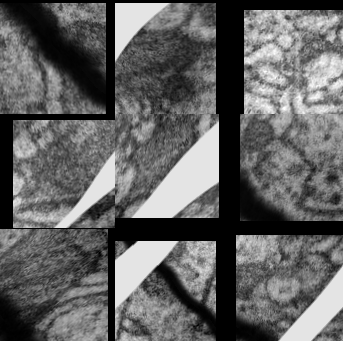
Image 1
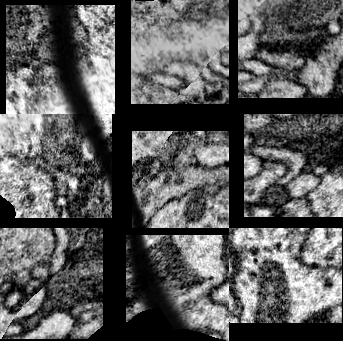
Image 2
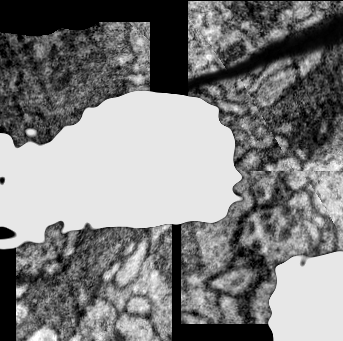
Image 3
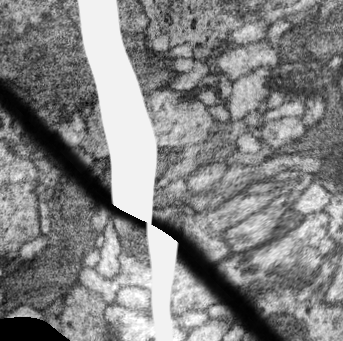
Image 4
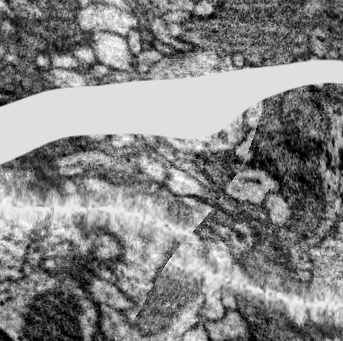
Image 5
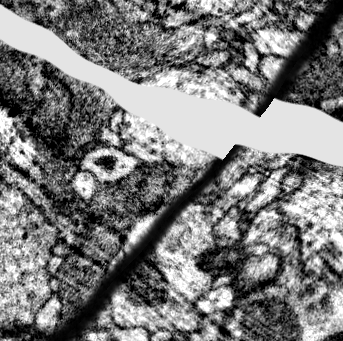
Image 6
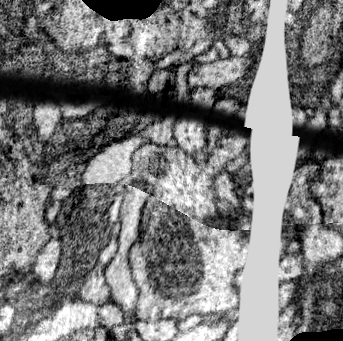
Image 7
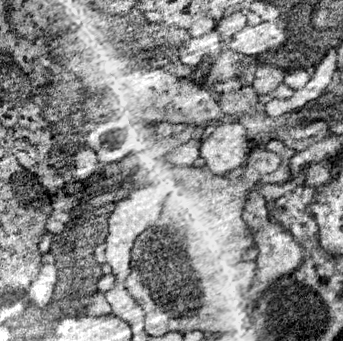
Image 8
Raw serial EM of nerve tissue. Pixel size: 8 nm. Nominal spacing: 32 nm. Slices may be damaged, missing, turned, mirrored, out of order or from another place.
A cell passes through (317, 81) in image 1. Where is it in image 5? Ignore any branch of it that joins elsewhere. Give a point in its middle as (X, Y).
(97, 17)

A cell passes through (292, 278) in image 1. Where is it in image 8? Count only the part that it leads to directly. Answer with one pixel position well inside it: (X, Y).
(225, 149)

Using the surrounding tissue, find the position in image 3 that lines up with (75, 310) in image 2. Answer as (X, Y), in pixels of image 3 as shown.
(59, 326)

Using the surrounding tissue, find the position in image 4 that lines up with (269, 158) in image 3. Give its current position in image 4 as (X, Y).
(257, 176)

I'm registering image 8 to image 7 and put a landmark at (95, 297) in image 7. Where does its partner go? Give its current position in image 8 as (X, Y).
(100, 315)

